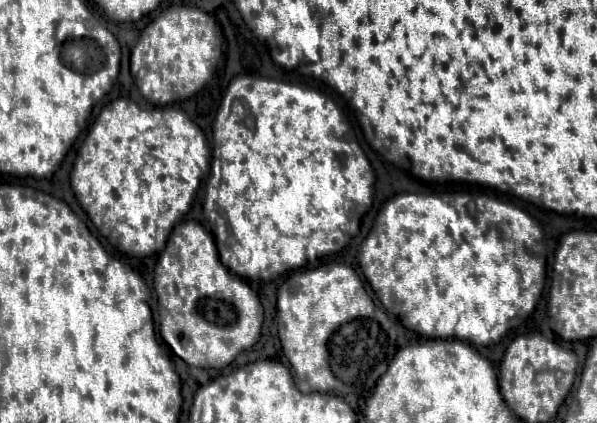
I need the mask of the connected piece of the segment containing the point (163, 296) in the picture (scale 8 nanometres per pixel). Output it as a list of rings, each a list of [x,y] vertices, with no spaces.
[[[182,221],[174,227],[166,249],[159,254],[154,269],[154,289],[158,295],[158,313],[160,313],[160,335],[182,361],[194,367],[214,367],[222,369],[230,365],[236,355],[244,349],[250,349],[262,329],[264,309],[258,295],[249,284],[240,277],[232,275],[218,257],[216,243],[212,233],[208,233],[196,221]]]

